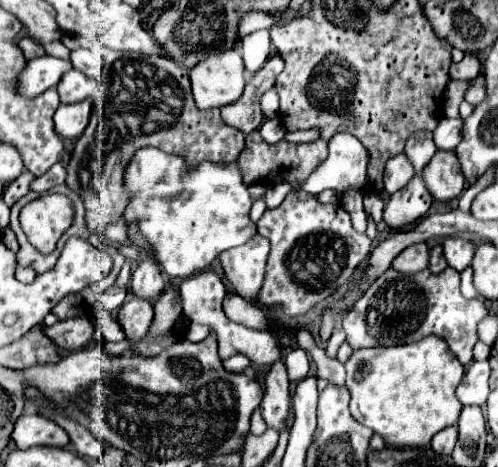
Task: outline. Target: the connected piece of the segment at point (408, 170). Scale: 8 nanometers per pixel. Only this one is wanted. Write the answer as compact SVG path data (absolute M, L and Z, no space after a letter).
M398 154L398 156L390 158L390 162L386 162L384 190L388 194L394 194L396 190L404 188L412 176L414 176L414 168L410 166L410 160L406 158L406 154Z

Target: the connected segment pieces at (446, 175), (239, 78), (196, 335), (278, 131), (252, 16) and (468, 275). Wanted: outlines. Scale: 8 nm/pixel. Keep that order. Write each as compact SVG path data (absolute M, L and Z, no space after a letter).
M438 150L434 158L426 164L422 178L432 198L440 202L450 202L458 198L464 190L464 176L460 170L460 162L452 150L450 152Z
M224 50L218 54L210 54L204 58L198 66L190 70L190 80L192 80L192 92L194 92L194 102L200 110L208 108L222 108L226 104L232 104L240 98L244 90L244 62L238 50Z
M192 322L190 328L188 328L188 332L186 332L186 338L190 342L202 342L206 338L206 334L210 334L210 328L208 326L202 326L202 324Z
M270 118L270 120L266 120L262 126L260 126L260 130L258 130L260 134L262 134L262 138L268 142L268 144L276 144L276 142L280 142L282 138L284 138L284 126L280 124L280 120L278 118Z
M248 12L244 14L244 18L238 24L238 32L240 38L244 38L250 32L262 30L262 28L270 28L274 22L282 20L286 16L286 12L278 12L278 14L264 14L264 12Z
M466 268L462 272L462 296L464 298L478 298L478 292L474 290L474 284L472 284L472 268Z

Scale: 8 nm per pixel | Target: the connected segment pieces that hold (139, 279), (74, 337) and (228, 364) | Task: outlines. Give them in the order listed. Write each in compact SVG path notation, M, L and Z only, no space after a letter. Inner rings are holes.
M146 260L146 264L138 266L130 276L130 288L136 298L156 300L166 288L166 284L160 276L158 264L154 260Z
M77 317L66 322L56 322L54 326L48 326L44 332L60 350L80 350L84 348L92 336L94 328L91 321L85 317Z
M234 354L228 360L224 360L224 368L230 372L244 372L250 366L250 360L246 354Z

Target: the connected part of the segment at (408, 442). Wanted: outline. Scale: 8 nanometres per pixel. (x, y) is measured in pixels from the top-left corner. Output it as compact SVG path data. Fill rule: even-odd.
M438 336L394 348L356 350L346 362L346 386L352 394L350 414L380 434L388 446L426 446L436 432L456 424L462 404L454 392L462 376L464 366Z

